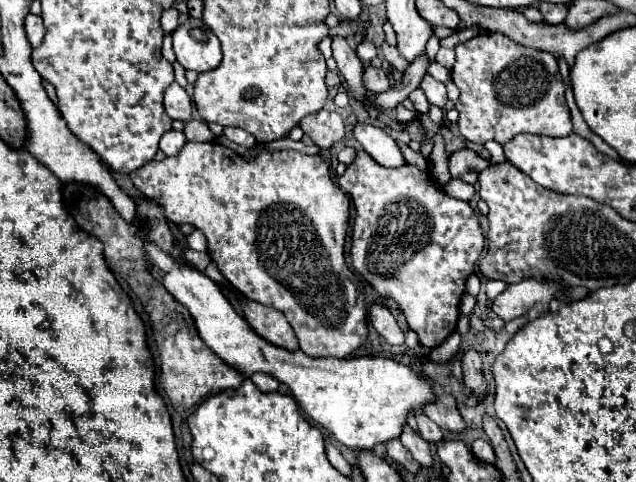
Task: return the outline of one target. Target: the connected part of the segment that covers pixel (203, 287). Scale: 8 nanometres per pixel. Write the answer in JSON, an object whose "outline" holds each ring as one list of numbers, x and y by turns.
{"outline":[[156,245,146,247,146,257,152,275,178,303,188,307,200,337,220,359,242,371,246,377,262,371,288,385,302,411,316,423,322,423,322,427,326,427,346,447,372,449,378,443,396,439,406,423,406,413,410,409,420,409,428,401,434,401,432,381,416,377,410,367,396,363,394,359,310,357,300,349,280,349,254,333,254,329,232,309,228,299,210,277,194,271,194,267,174,261]]}

